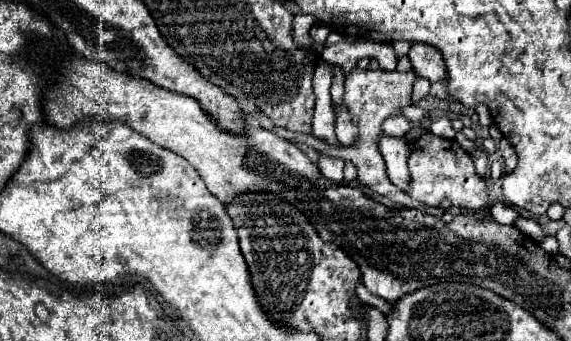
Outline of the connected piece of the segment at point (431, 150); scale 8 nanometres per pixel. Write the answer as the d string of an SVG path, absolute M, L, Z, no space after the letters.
M433 133L421 135L411 145L409 173L411 179L405 193L409 193L415 201L439 207L445 199L449 199L453 205L467 209L483 209L487 205L487 187L483 177L477 175L471 155L467 151L463 153L453 139L435 137Z

